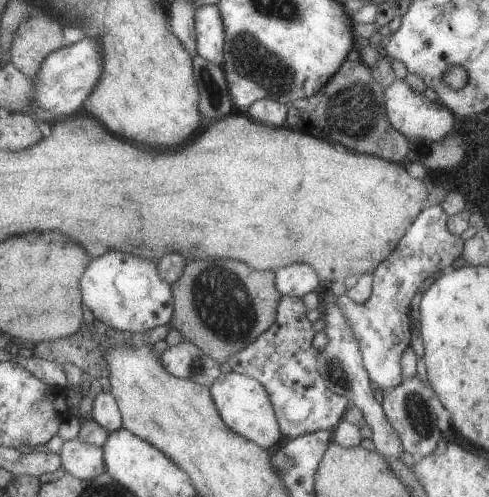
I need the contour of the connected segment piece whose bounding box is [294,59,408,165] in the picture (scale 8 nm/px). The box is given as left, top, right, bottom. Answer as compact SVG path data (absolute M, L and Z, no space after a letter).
M347 59L342 62L338 72L316 94L312 94L306 100L302 98L294 102L294 108L300 110L300 116L306 124L304 126L306 130L301 131L320 139L330 140L334 144L342 144L353 152L373 155L388 161L396 161L400 165L407 165L405 161L406 154L408 154L408 139L392 127L388 116L386 116L384 90L384 86L372 77L370 68L362 60L352 62Z

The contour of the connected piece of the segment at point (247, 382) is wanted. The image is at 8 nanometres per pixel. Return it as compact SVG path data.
M239 373L222 374L209 387L209 392L222 421L230 430L268 450L274 449L283 442L284 437L268 398L268 392L258 380Z

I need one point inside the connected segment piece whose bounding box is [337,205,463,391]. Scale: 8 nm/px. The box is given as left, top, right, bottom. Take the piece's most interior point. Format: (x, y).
(381, 325)

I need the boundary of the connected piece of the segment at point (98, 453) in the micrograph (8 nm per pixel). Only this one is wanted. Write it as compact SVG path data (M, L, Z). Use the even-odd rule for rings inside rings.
M78 438L64 442L59 452L61 464L67 473L81 480L92 480L107 473L104 450L94 444L86 444Z

